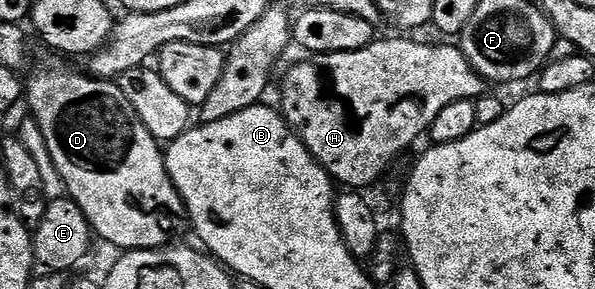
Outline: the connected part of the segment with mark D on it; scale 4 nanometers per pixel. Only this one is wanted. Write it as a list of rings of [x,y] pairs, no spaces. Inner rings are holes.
[[[46,55],[50,57],[42,57],[38,61],[38,66],[34,70],[31,68],[30,81],[24,85],[24,101],[32,112],[33,120],[38,122],[38,126],[44,131],[44,139],[48,142],[48,151],[52,155],[52,163],[56,171],[60,171],[60,179],[64,179],[66,191],[73,201],[80,207],[80,211],[84,211],[84,215],[88,219],[91,230],[95,234],[98,233],[110,245],[115,245],[118,251],[133,251],[135,249],[161,249],[173,242],[182,232],[187,232],[188,218],[186,215],[186,205],[182,201],[182,196],[178,193],[178,189],[172,183],[172,179],[166,170],[166,159],[164,156],[163,146],[148,131],[148,127],[144,127],[144,123],[140,123],[140,115],[136,115],[136,107],[132,107],[132,103],[128,103],[128,95],[124,95],[124,91],[120,91],[120,87],[113,80],[103,79],[100,77],[92,77],[89,72],[73,69],[69,65],[67,58],[62,55]]]

